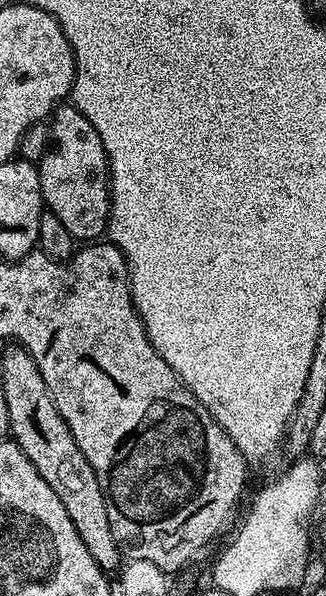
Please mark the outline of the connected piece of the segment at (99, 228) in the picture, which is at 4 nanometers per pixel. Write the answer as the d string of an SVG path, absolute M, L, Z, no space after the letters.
M65 102L54 111L51 119L47 124L49 130L49 139L51 141L49 148L43 154L43 158L39 161L37 173L39 174L39 186L41 187L42 205L50 212L55 214L55 218L59 218L59 222L63 222L63 226L67 226L67 230L72 234L74 241L77 242L97 242L106 235L109 227L109 159L103 150L103 141L99 138L95 126L91 126L91 122L87 122L87 118L83 118L83 114L78 108L73 107L72 103Z

